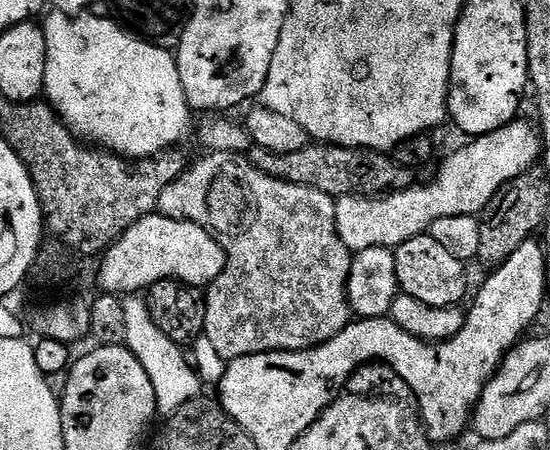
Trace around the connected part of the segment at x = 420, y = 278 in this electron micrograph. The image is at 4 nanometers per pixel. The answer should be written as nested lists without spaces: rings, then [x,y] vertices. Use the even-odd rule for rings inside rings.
[[[431,234],[416,236],[407,242],[403,242],[400,248],[396,249],[397,254],[397,281],[402,293],[419,302],[427,302],[427,306],[439,306],[440,308],[452,308],[460,305],[461,299],[469,292],[469,276],[465,273],[466,261],[455,258],[447,246],[443,246]]]

